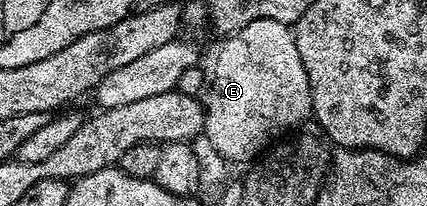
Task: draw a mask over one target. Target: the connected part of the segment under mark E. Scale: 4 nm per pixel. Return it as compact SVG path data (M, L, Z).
M259 19L247 24L241 31L218 38L217 42L211 44L207 51L204 50L201 59L201 68L206 75L204 85L204 138L207 137L210 145L223 157L229 161L252 162L258 158L273 142L282 138L285 134L292 132L297 125L301 124L306 118L312 116L312 91L309 87L308 75L305 74L304 64L301 62L301 55L298 54L297 43L294 30L279 20Z

